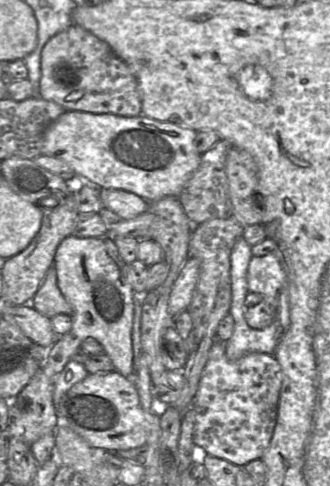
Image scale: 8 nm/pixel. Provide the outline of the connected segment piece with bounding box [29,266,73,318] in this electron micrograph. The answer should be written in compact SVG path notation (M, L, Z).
M54 266L49 269L40 288L29 304L49 318L58 314L72 316L73 308L58 286L57 272Z

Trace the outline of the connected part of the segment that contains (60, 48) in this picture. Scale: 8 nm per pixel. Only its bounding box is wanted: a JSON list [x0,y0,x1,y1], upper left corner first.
[39,25,142,117]

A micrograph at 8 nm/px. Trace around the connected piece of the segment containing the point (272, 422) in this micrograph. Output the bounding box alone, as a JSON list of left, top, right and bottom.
[193,339,281,467]

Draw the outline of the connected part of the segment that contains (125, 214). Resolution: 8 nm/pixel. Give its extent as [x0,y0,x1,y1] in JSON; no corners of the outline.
[100,189,149,220]

